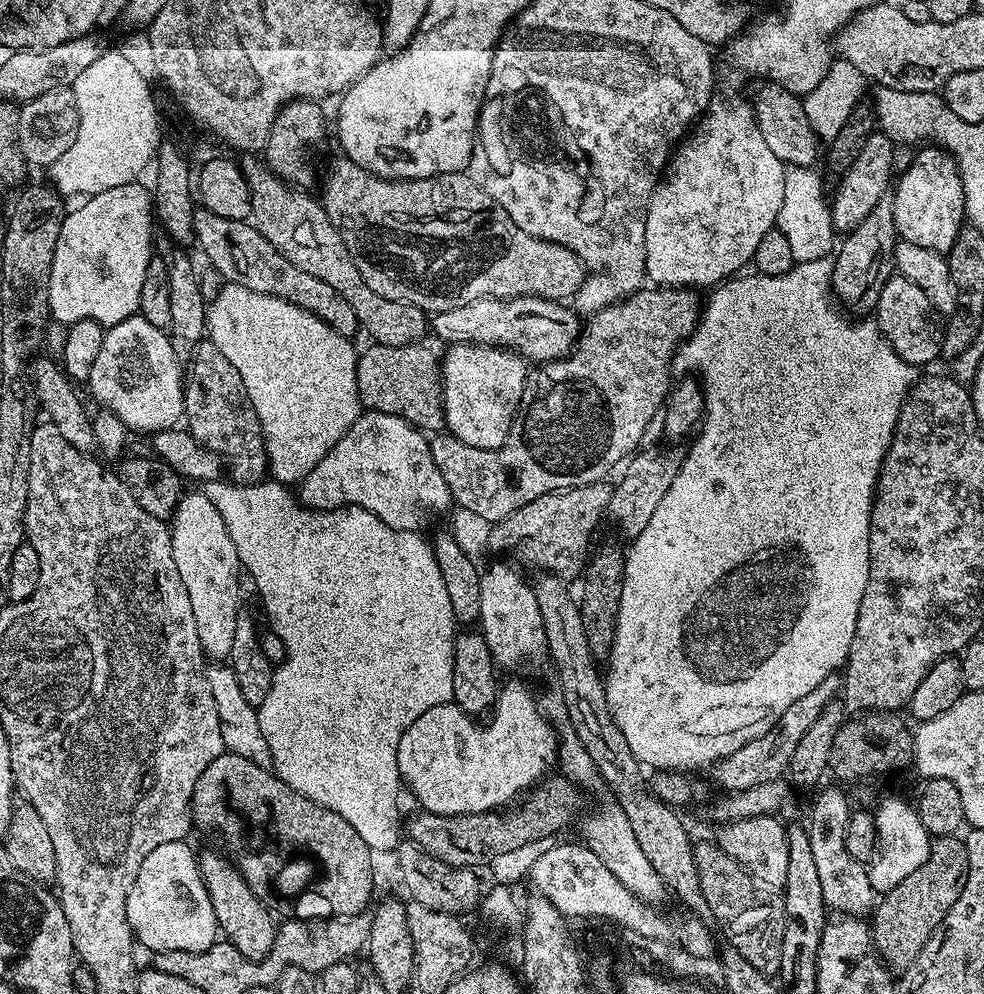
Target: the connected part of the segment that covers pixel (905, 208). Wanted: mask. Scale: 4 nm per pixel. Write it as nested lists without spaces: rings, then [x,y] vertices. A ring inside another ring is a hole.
[[[924,146],[917,152],[920,153],[909,162],[908,169],[901,176],[899,173],[894,184],[894,191],[891,193],[896,234],[901,240],[914,242],[914,246],[926,246],[926,250],[946,254],[950,246],[954,246],[954,238],[958,238],[958,230],[966,224],[962,178],[956,159],[946,149],[939,146]]]

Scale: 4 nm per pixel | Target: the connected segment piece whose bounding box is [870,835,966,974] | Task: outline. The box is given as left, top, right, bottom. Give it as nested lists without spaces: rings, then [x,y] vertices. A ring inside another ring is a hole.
[[[959,835],[941,836],[935,841],[922,866],[914,870],[894,890],[883,893],[870,916],[872,944],[885,968],[899,974],[922,954],[922,946],[946,918],[950,906],[958,902],[966,878],[966,846]]]

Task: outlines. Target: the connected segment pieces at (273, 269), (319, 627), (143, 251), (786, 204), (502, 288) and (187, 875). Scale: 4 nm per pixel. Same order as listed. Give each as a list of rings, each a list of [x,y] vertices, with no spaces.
[[[200,206],[194,214],[195,243],[200,244],[204,256],[213,264],[217,277],[229,284],[246,286],[258,294],[270,294],[298,306],[302,310],[312,312],[322,322],[326,322],[338,334],[349,338],[358,332],[356,315],[350,310],[350,302],[334,290],[334,286],[326,286],[326,282],[314,278],[314,274],[306,274],[306,270],[298,270],[294,262],[290,262],[266,238],[262,238],[259,230],[251,222],[234,218],[218,218],[210,210]]]
[[[268,478],[258,484],[237,484],[229,482],[227,479],[205,480],[202,484],[202,491],[206,498],[210,498],[210,502],[214,504],[214,510],[218,510],[218,514],[222,516],[222,522],[226,522],[226,530],[230,530],[230,538],[234,542],[234,550],[238,550],[238,558],[240,559],[240,567],[250,579],[256,583],[256,588],[260,591],[260,600],[264,603],[264,612],[268,615],[268,624],[273,628],[271,630],[274,636],[281,640],[284,647],[284,660],[278,665],[272,674],[272,685],[270,686],[270,694],[266,694],[266,698],[261,702],[258,709],[258,722],[262,726],[262,735],[266,738],[266,746],[268,753],[272,756],[271,771],[279,780],[286,782],[286,786],[290,786],[294,790],[298,790],[298,794],[302,794],[306,798],[310,798],[314,802],[318,802],[318,806],[322,806],[326,810],[330,810],[334,814],[338,814],[342,818],[346,818],[346,822],[350,822],[350,826],[354,826],[354,830],[358,830],[358,838],[362,838],[362,842],[366,842],[366,846],[372,849],[373,853],[380,852],[391,853],[402,842],[402,820],[400,824],[400,808],[396,803],[400,800],[400,792],[402,793],[402,781],[398,774],[398,742],[402,738],[402,734],[406,730],[406,726],[410,726],[410,722],[414,722],[414,718],[426,714],[426,710],[430,710],[430,706],[442,706],[452,700],[454,694],[454,658],[452,657],[452,641],[456,638],[458,625],[454,614],[451,612],[449,595],[446,594],[446,585],[442,580],[442,576],[408,576],[408,566],[402,566],[402,556],[400,554],[380,554],[380,550],[384,550],[384,546],[376,546],[376,542],[372,540],[360,540],[360,538],[348,538],[348,536],[358,536],[360,528],[358,526],[366,526],[372,524],[374,514],[370,514],[370,510],[362,510],[361,508],[353,508],[345,506],[343,508],[331,508],[325,512],[318,512],[314,508],[305,508],[299,499],[294,495],[291,487],[283,484],[277,484],[275,480]]]
[[[141,181],[100,191],[87,197],[79,209],[65,215],[62,229],[54,250],[50,272],[50,298],[48,309],[51,319],[62,326],[76,321],[94,320],[101,327],[109,328],[135,315],[139,309],[140,290],[144,283],[148,264],[154,257],[154,198]]]
[[[789,167],[784,173],[782,210],[778,214],[776,223],[780,232],[786,234],[787,240],[790,241],[790,251],[793,252],[796,263],[790,270],[786,270],[786,274],[781,276],[761,276],[759,274],[744,276],[745,274],[740,274],[735,278],[723,281],[719,286],[713,287],[710,292],[712,297],[709,298],[708,304],[706,300],[703,305],[702,315],[696,329],[678,349],[679,367],[681,364],[682,367],[697,372],[697,374],[692,374],[698,377],[699,383],[702,385],[704,415],[698,428],[700,437],[693,442],[688,457],[680,464],[680,469],[675,469],[670,482],[670,490],[663,495],[662,502],[658,503],[658,508],[654,511],[653,517],[650,518],[646,528],[627,545],[628,549],[632,551],[632,560],[628,560],[628,581],[624,584],[624,608],[619,608],[612,650],[606,657],[608,674],[606,670],[604,686],[606,698],[610,702],[612,717],[614,722],[618,722],[618,730],[622,730],[622,738],[626,738],[626,746],[630,746],[630,754],[634,754],[634,758],[639,760],[641,765],[648,767],[649,764],[652,770],[691,770],[690,768],[704,767],[704,769],[707,769],[724,756],[734,754],[734,750],[742,750],[742,746],[746,746],[746,742],[766,734],[766,730],[770,730],[774,726],[774,722],[778,722],[778,718],[782,718],[782,714],[786,714],[786,709],[794,706],[794,702],[798,702],[798,698],[806,698],[806,694],[810,694],[810,690],[814,690],[814,686],[818,686],[818,682],[822,682],[822,678],[831,676],[837,670],[843,669],[848,658],[848,647],[854,638],[854,630],[858,622],[858,606],[862,602],[862,594],[866,590],[868,571],[870,570],[870,514],[872,513],[872,499],[876,497],[876,479],[880,473],[882,462],[888,453],[888,447],[892,441],[892,435],[896,429],[904,399],[907,398],[909,390],[916,383],[918,372],[913,365],[907,364],[902,358],[898,358],[898,354],[892,349],[890,342],[886,342],[886,338],[880,333],[880,327],[876,325],[875,319],[864,318],[859,322],[853,322],[838,307],[838,301],[832,291],[832,260],[829,257],[824,257],[828,251],[829,255],[834,248],[834,240],[832,244],[833,233],[829,228],[830,220],[827,215],[812,216],[820,208],[819,202],[812,200],[812,183],[816,180],[814,173],[815,171],[807,168],[793,167]]]
[[[339,159],[333,162],[324,180],[322,203],[330,222],[342,234],[342,242],[354,266],[358,266],[358,274],[362,274],[374,294],[413,304],[425,314],[435,314],[486,298],[537,296],[564,302],[575,297],[582,286],[586,275],[584,263],[565,247],[534,238],[514,226],[510,214],[478,187],[471,175],[451,172],[421,180],[387,180],[370,174],[352,160]]]
[[[179,840],[150,850],[126,898],[126,918],[135,943],[146,946],[153,954],[166,950],[201,952],[218,940],[214,906],[210,906],[210,894],[206,894],[200,877],[197,853],[192,853],[188,846]]]

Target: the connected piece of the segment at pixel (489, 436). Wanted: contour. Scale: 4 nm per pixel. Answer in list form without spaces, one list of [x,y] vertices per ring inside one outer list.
[[[453,344],[444,353],[442,395],[447,431],[466,448],[500,448],[520,408],[530,368],[524,357],[504,347]]]

